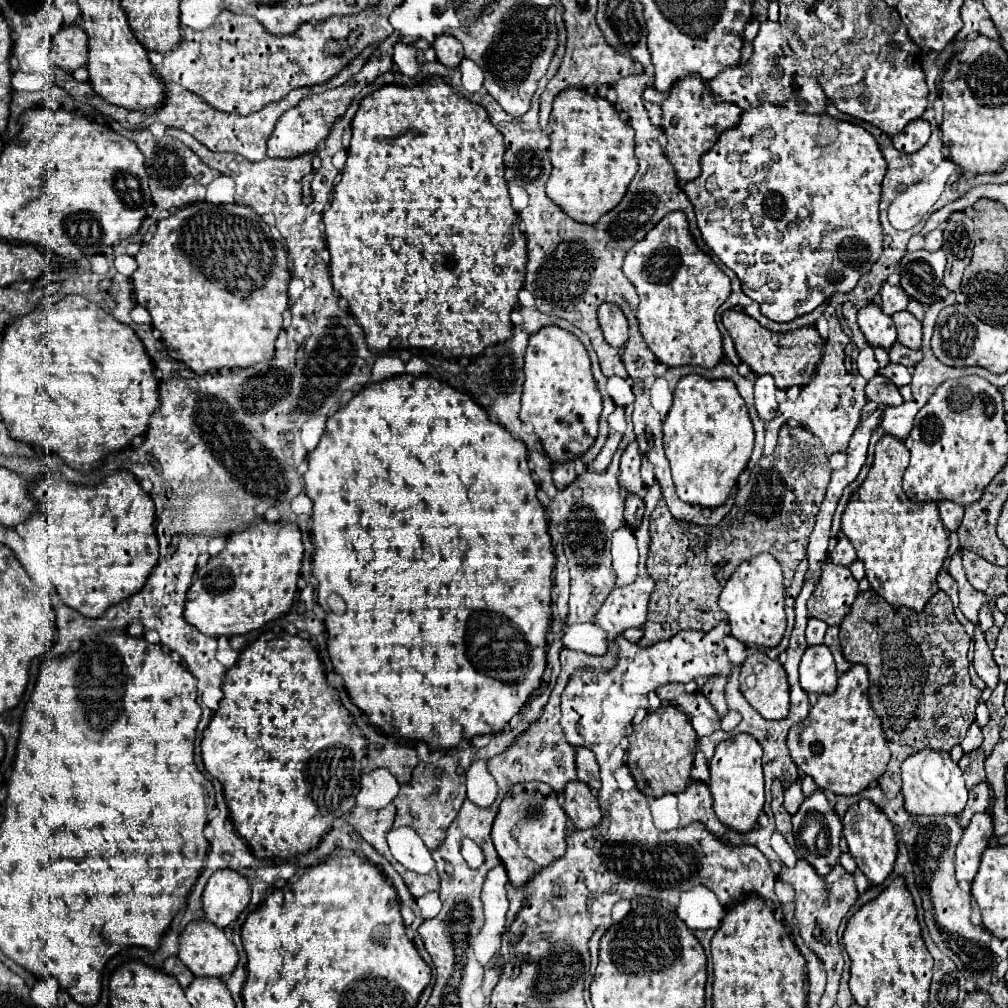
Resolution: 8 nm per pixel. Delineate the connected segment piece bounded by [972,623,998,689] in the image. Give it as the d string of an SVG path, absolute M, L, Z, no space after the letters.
M978 623L974 625L974 659L972 659L972 665L974 665L976 673L980 675L980 679L990 689L994 689L998 683L998 669L996 669L996 663L992 659L992 651L988 649L988 645L984 641L984 631L980 629Z

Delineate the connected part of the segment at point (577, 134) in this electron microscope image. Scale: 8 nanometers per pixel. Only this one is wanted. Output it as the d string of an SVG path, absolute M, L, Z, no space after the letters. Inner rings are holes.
M568 87L554 97L550 129L552 175L546 193L574 221L596 223L602 213L620 203L638 171L638 161L634 157L634 129L620 119L614 105L606 99L578 87Z

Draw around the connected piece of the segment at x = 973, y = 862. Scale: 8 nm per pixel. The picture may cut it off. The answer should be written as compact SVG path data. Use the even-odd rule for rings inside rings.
M976 813L970 825L964 829L964 835L956 847L956 879L958 881L972 881L980 857L988 847L992 837L992 815L990 813Z

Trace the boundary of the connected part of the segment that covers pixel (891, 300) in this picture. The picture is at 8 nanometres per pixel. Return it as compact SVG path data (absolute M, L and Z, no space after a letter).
M884 281L882 283L882 287L880 287L880 297L882 297L882 311L886 313L886 315L892 315L892 313L896 313L896 311L902 311L902 309L906 309L906 305L908 305L908 295L904 293L904 289L900 289L900 287L892 287L888 281Z

